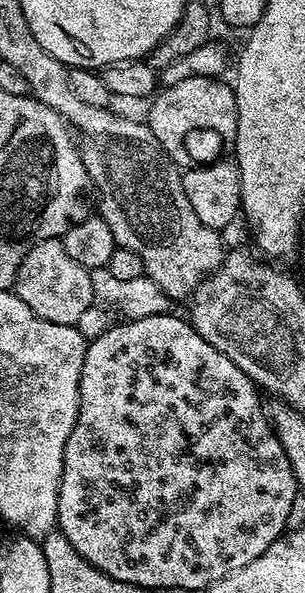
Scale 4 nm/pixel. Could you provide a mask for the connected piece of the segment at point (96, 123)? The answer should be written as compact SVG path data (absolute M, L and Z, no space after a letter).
M66 67L59 71L59 87L47 87L47 95L43 95L43 99L47 99L44 105L51 103L49 109L67 120L77 132L79 156L89 173L92 188L98 192L98 218L103 219L105 225L109 225L116 247L133 249L133 253L143 259L146 276L152 278L171 301L190 300L204 278L222 265L225 258L222 239L224 236L197 221L197 213L193 213L193 205L189 205L189 197L185 197L183 192L180 168L172 162L147 124L122 119L105 107L85 105L85 101L79 100L77 93L73 93L73 85L69 85L67 72Z

